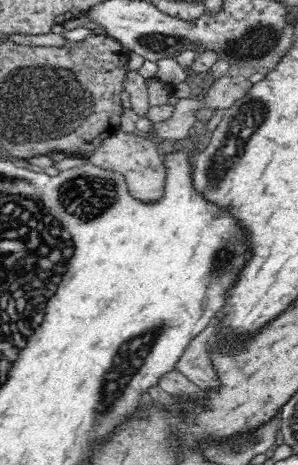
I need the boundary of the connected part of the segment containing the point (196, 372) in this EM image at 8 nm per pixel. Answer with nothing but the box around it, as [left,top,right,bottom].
[175,320,220,388]

